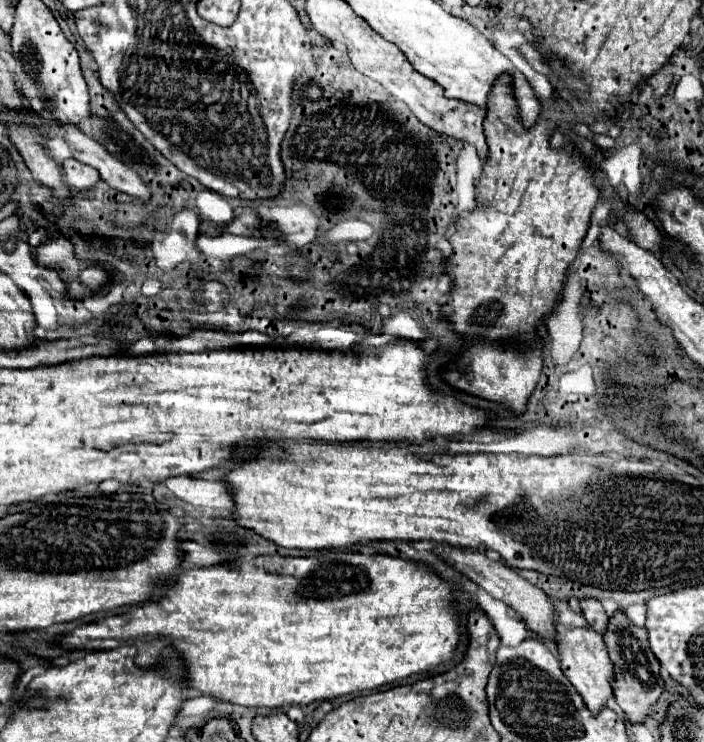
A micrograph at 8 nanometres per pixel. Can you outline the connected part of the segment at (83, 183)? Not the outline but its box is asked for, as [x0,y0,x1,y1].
[63,160,97,190]

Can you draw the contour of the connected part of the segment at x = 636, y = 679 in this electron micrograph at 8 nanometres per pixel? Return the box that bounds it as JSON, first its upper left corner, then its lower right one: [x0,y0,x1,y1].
[603,610,665,722]

